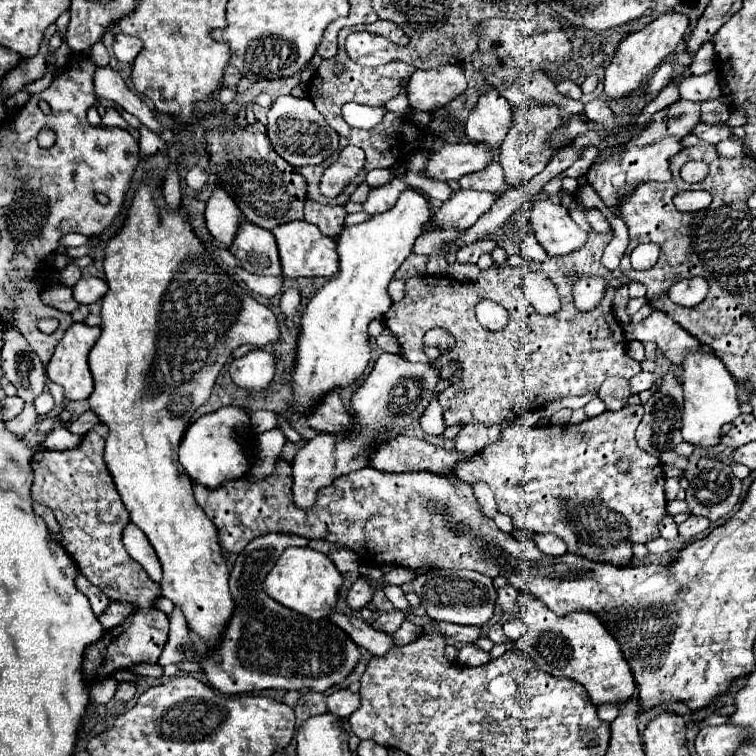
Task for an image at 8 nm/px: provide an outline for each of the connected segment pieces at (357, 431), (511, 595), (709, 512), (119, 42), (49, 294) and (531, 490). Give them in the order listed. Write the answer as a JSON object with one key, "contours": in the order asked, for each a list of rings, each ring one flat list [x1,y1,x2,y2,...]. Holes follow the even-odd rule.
{"contours":[[[382,353,366,377,366,381,352,395,352,413,354,413,354,429,344,435,320,433,310,439,292,461,292,495,294,505,308,509,316,501,316,493,320,487,330,485,336,477,346,475,350,471,362,469,368,465,370,451,384,439,396,437,404,433,428,407,432,393,440,381,440,369,428,363,410,363,400,355]],[[512,585,502,587,502,593,498,593,498,603,504,613,518,613,520,611,516,607,516,595,518,595,518,591]],[[696,453,688,459,688,465,684,469,676,469,676,467,664,467,666,477,670,477,670,471,674,475,684,475,688,479,688,489,686,489,686,503,688,503,688,511,692,515,700,515,706,517,708,521,718,521,722,517,726,517,734,505,740,501,740,493,742,493,742,481,732,473,732,467,718,461,718,459,706,459,706,457,698,457]],[[118,33,116,39,114,39,114,47,112,47,112,49,114,49,114,55,118,57,118,61,134,63,136,55,142,51,142,43,140,43,140,39,136,39,136,37]],[[62,285,46,287,40,297,42,297,44,305,50,305,50,307,54,307,58,311,64,311,64,313,72,313,72,311,76,311,80,307,72,297,72,289,62,287]],[[628,405,618,413,606,411,578,425,522,427,514,423,502,433,498,443,484,447,470,461,458,463,456,477,464,483,474,483,478,479,488,483,498,503,498,511,508,515,516,529,526,529,532,533,554,533,564,539,568,551,574,555,624,567,632,561,632,543,646,543,660,537,658,523,666,515,666,477,660,459,642,451,634,439,634,431,642,415,642,405],[620,459,630,461,630,473,618,473,616,463]]]}

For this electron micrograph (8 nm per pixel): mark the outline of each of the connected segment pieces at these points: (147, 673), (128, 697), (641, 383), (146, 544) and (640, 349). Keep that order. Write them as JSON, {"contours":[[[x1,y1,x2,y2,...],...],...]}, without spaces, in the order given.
{"contours":[[[138,663,134,667,128,667,128,671,134,675,144,675,144,677,162,677,162,667,150,665,150,663]],[[124,681,124,683,118,683,118,689,116,689,116,699,118,701,132,701,132,697,134,697,134,693,136,693,136,685,134,683,128,683,128,681]],[[640,371,640,373,634,375,628,383,630,383,630,391,632,391,632,393,642,393,642,391,650,389,650,387,656,383,656,375,654,375,654,373]],[[128,523,122,533,122,541,124,541,128,555,142,565,142,569,150,575,152,581,160,583,162,581,162,565,152,549,148,537,140,529,136,529,132,523]],[[631,341,627,343,627,353,632,359,642,362,645,360,644,345,640,341]]]}

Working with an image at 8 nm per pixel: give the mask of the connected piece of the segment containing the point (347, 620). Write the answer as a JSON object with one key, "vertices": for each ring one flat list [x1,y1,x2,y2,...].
{"vertices":[[330,613,326,619,336,623,340,629,344,629,344,633,350,635,350,639,354,639,354,643,358,647,368,649,372,655,386,655,394,647,388,633,376,631,364,619,348,617,344,613]]}

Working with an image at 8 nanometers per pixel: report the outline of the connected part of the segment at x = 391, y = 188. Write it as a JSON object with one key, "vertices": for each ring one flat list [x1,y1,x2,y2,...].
{"vertices":[[396,175,388,185,370,189,370,195,364,203,364,211,366,213,384,213,384,211,392,209,396,205,396,199,400,197,400,193,406,189,416,189,416,187,408,185,400,175]]}

